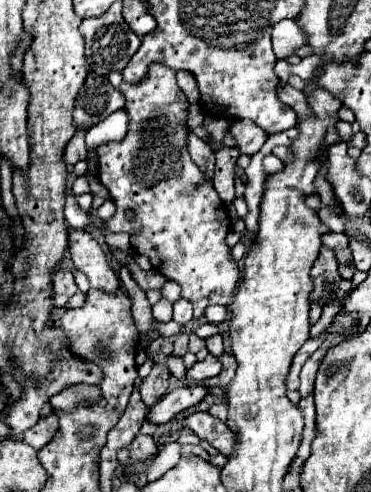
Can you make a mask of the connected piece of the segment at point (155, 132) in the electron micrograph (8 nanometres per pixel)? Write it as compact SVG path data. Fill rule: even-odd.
M155 63L141 83L123 83L121 93L127 99L125 111L129 113L129 135L121 143L105 143L105 147L97 147L97 177L107 187L113 203L117 205L115 215L103 223L103 231L129 233L133 251L137 255L149 257L157 273L177 281L181 285L181 297L193 305L193 319L203 319L203 313L209 305L231 303L241 279L241 269L231 257L231 249L225 245L225 235L231 227L227 205L219 199L213 183L201 173L201 169L189 159L189 153L185 151L189 103L175 83L175 71ZM125 209L135 211L133 221L125 219Z

